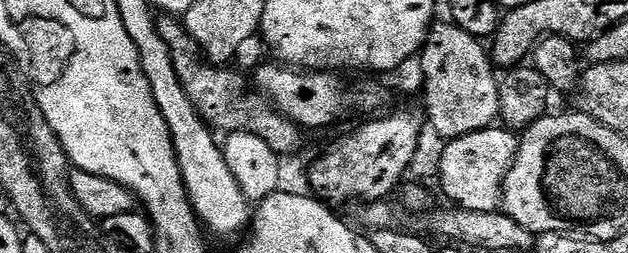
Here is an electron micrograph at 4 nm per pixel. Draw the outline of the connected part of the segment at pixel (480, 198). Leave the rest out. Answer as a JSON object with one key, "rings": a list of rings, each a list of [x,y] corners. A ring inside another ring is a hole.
{"rings":[[[492,127],[473,131],[469,135],[452,137],[446,142],[443,154],[439,157],[439,185],[452,206],[469,211],[494,213],[503,203],[503,184],[515,162],[515,152],[519,149],[519,137],[506,127]]]}

